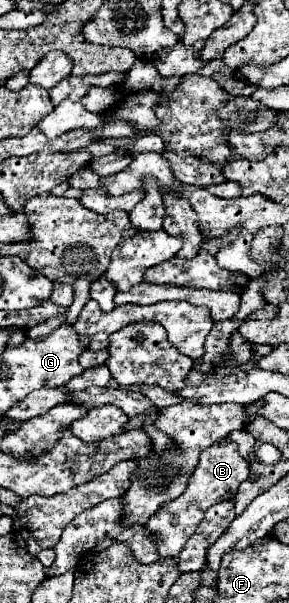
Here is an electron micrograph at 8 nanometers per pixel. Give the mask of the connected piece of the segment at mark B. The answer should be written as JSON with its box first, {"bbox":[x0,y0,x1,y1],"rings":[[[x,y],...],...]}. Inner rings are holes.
{"bbox":[146,438,250,558],"rings":[[[224,438],[222,442],[206,448],[200,454],[200,462],[198,462],[198,466],[190,478],[190,486],[186,488],[182,498],[176,498],[174,502],[170,502],[170,506],[164,506],[158,514],[154,514],[154,518],[150,518],[150,522],[146,522],[146,530],[150,530],[156,536],[158,554],[162,558],[178,556],[178,552],[182,550],[186,540],[194,534],[198,522],[204,518],[204,512],[218,502],[234,498],[238,486],[248,478],[248,474],[250,474],[250,466],[238,454],[236,442]]]}

